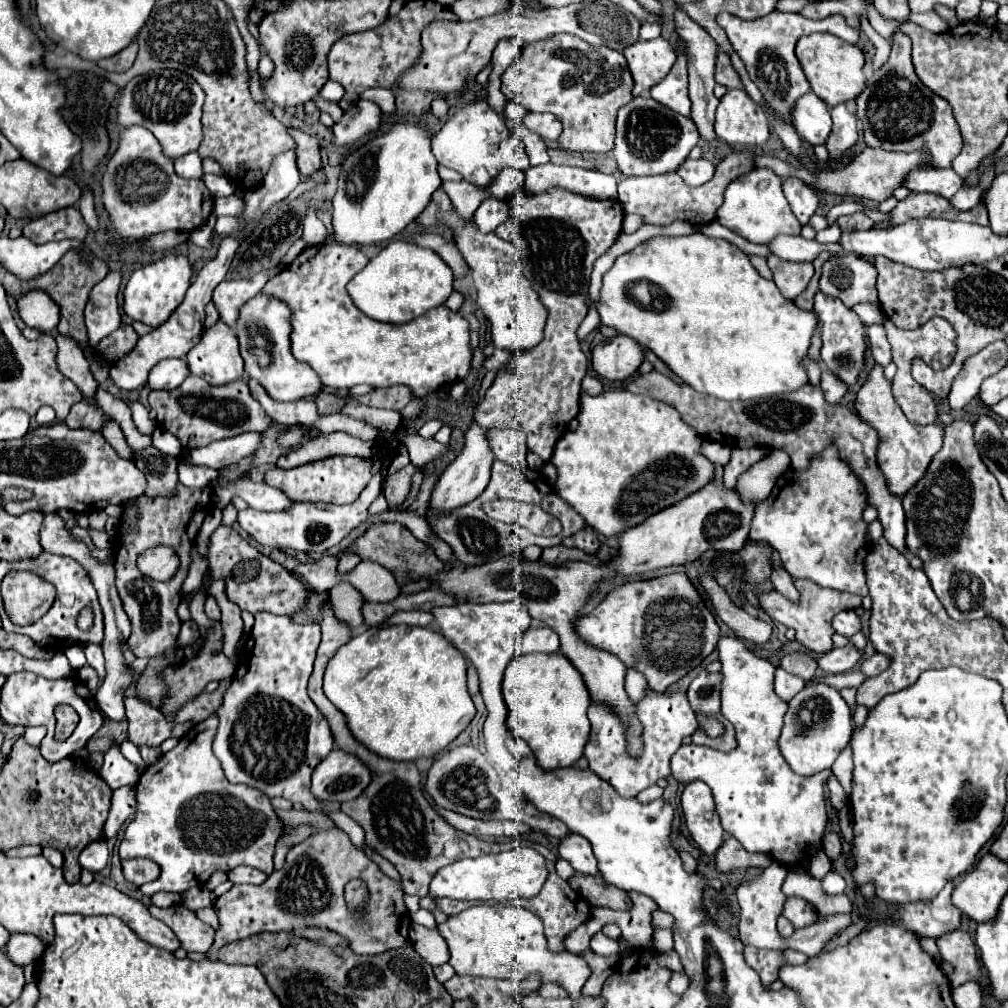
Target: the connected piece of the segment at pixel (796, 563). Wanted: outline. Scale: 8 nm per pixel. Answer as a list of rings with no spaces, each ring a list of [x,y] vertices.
[[[832,444],[824,448],[818,456],[814,456],[806,470],[802,472],[794,470],[792,476],[792,468],[788,468],[782,474],[772,494],[756,506],[750,526],[750,538],[756,542],[770,544],[780,554],[782,564],[792,578],[808,578],[822,588],[866,596],[868,584],[866,584],[864,560],[870,550],[866,542],[868,524],[862,520],[862,512],[866,510],[866,506],[868,506],[868,496],[864,484],[848,466],[848,462],[844,462],[838,456],[838,448]]]

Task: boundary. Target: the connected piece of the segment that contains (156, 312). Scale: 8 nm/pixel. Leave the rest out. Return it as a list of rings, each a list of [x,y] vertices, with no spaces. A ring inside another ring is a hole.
[[[170,252],[168,256],[138,268],[130,276],[124,290],[124,312],[132,320],[140,320],[154,328],[160,326],[184,300],[184,294],[190,286],[190,278],[192,278],[192,266],[182,252]]]

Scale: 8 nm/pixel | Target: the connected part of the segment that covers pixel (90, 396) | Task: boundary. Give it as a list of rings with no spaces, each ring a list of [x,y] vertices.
[[[58,334],[56,342],[58,342],[58,354],[56,354],[58,370],[76,384],[76,388],[82,392],[82,396],[88,404],[96,404],[94,394],[98,390],[98,382],[94,380],[94,376],[90,372],[90,364],[84,358],[84,352],[68,336]]]

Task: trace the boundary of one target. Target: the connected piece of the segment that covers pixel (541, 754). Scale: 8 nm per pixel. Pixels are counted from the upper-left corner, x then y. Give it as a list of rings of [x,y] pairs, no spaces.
[[[562,652],[518,654],[506,668],[502,696],[510,710],[512,736],[520,736],[536,752],[542,768],[572,766],[582,756],[590,736],[590,720],[586,718],[590,694],[580,672]]]

